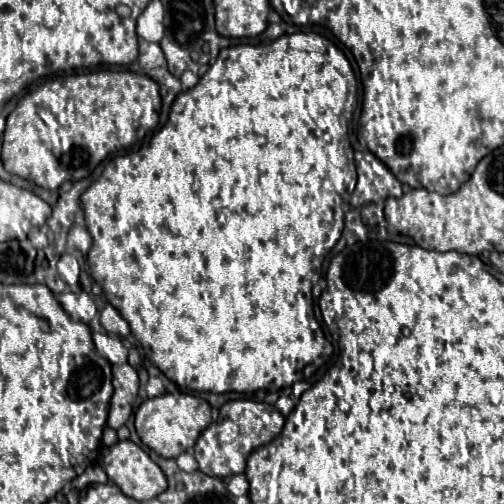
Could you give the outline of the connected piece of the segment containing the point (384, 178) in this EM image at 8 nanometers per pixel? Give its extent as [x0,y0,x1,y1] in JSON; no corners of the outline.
[350,151,403,208]

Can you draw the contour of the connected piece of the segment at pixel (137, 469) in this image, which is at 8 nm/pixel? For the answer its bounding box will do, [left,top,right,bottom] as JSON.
[100,440,168,502]

